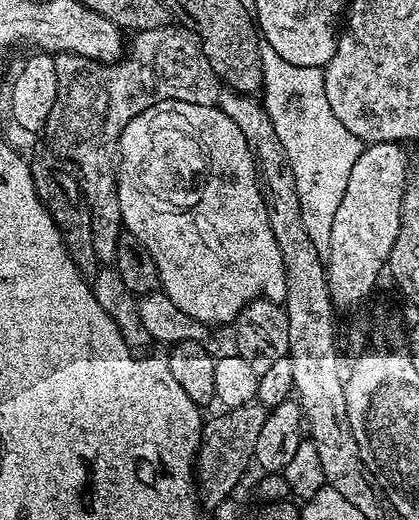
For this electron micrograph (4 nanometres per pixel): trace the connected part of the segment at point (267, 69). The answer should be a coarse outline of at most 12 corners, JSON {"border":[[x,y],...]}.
{"border":[[261,46],[263,104],[303,227],[331,243],[363,142],[335,119],[321,69]]}

